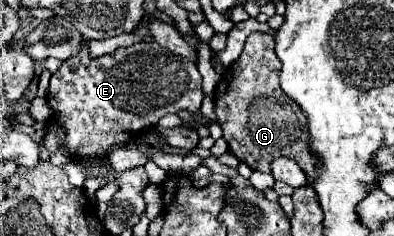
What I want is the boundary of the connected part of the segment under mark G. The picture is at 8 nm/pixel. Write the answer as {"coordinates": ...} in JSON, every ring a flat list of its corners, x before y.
{"coordinates":[[251,33,245,41,241,57,231,63,215,89,215,113,217,123,223,129,223,139,239,161,251,169,269,173,271,159,289,157,301,165,307,181,313,183,317,177,319,159,309,149,307,117,301,107,289,99,279,85,279,57,275,55,275,39,269,33]]}

